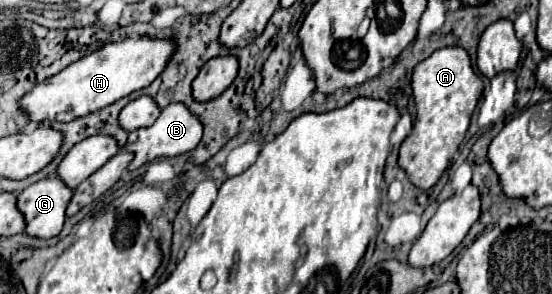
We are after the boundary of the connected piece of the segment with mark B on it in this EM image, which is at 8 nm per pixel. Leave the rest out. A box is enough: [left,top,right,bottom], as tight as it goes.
[126,103,202,169]

